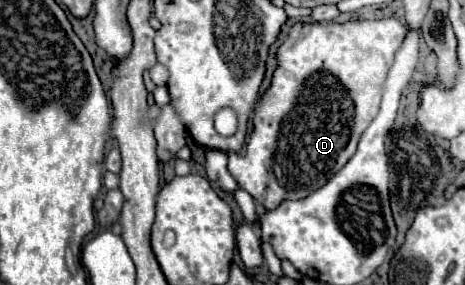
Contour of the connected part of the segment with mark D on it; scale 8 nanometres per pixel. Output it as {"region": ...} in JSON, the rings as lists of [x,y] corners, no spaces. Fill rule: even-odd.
{"region":[[[397,19],[345,21],[345,23],[295,23],[277,49],[277,67],[269,89],[257,101],[253,133],[243,157],[229,157],[235,181],[267,211],[285,199],[303,199],[323,187],[355,153],[361,133],[379,111],[381,89],[395,51],[403,41],[403,23]]]}

